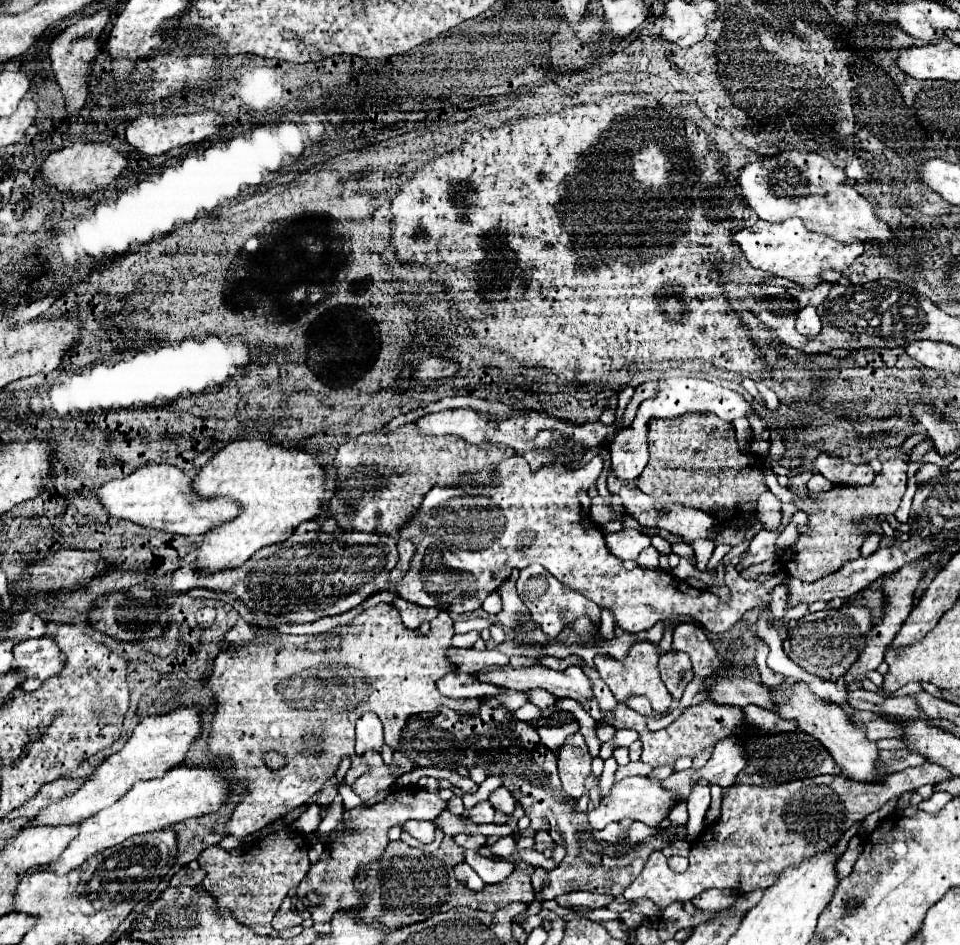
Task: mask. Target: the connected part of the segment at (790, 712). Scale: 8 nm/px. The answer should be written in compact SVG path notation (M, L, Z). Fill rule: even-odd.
M789 681L775 685L769 689L775 705L775 713L783 719L791 719L797 723L797 727L811 737L815 737L835 759L835 763L841 767L841 775L845 775L851 781L859 783L883 783L883 779L889 775L883 769L883 763L879 761L879 747L875 741L869 741L863 727L853 723L841 705L817 697L807 683L803 681Z

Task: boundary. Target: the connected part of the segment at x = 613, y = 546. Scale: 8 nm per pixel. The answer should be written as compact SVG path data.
M627 529L627 531L617 531L617 533L609 533L609 531L603 531L605 533L605 543L607 543L607 549L617 555L619 559L637 559L637 555L647 549L651 545L651 537L641 533L641 531L635 531L635 529Z

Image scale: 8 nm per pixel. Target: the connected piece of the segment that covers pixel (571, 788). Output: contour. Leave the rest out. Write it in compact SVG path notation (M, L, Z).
M581 733L569 735L559 747L559 777L567 795L579 799L585 793L585 779L591 773L591 755Z

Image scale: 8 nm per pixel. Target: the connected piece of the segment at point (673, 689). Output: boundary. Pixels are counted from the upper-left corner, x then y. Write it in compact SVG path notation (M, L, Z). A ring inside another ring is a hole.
M667 651L659 657L659 671L665 687L669 689L671 697L679 699L687 687L687 683L693 679L693 667L691 659L685 651Z

